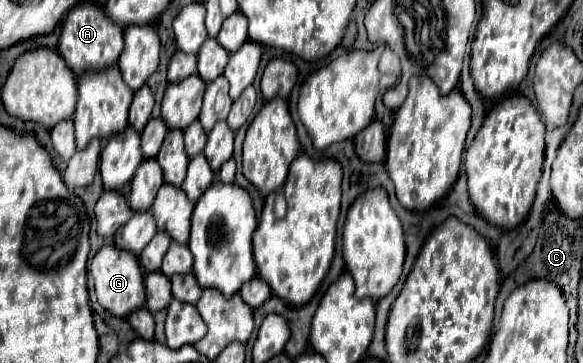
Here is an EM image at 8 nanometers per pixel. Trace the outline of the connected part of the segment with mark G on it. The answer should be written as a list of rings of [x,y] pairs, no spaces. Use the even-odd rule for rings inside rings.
[[[106,245],[92,259],[90,273],[92,273],[92,279],[94,279],[98,303],[110,315],[120,317],[120,319],[126,319],[128,313],[132,313],[132,309],[144,307],[144,301],[146,301],[146,293],[144,293],[144,273],[140,269],[138,259],[132,253],[122,251],[118,247],[114,247],[114,245]]]

